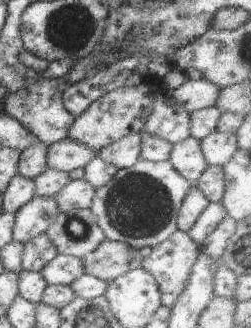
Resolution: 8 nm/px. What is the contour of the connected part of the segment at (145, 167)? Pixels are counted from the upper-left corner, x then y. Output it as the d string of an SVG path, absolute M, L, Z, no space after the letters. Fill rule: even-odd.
M148 160L137 161L129 168L119 168L114 179L108 185L96 190L90 211L97 217L98 225L104 237L116 243L125 243L136 249L153 248L169 240L178 231L176 220L185 195L193 185L175 170L169 161L152 163Z

